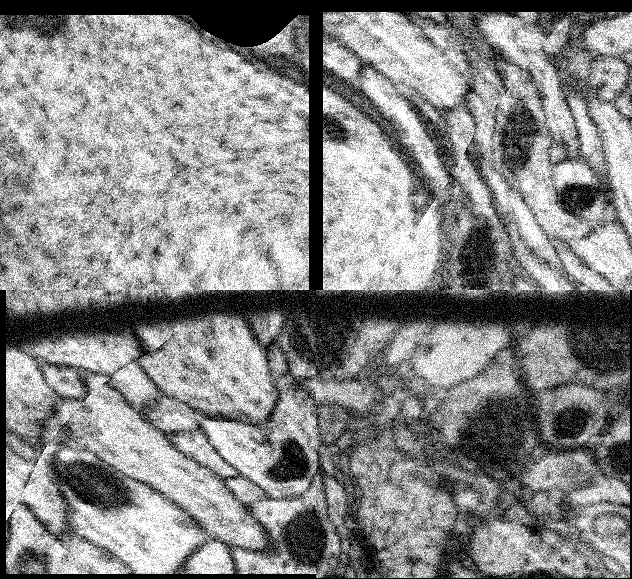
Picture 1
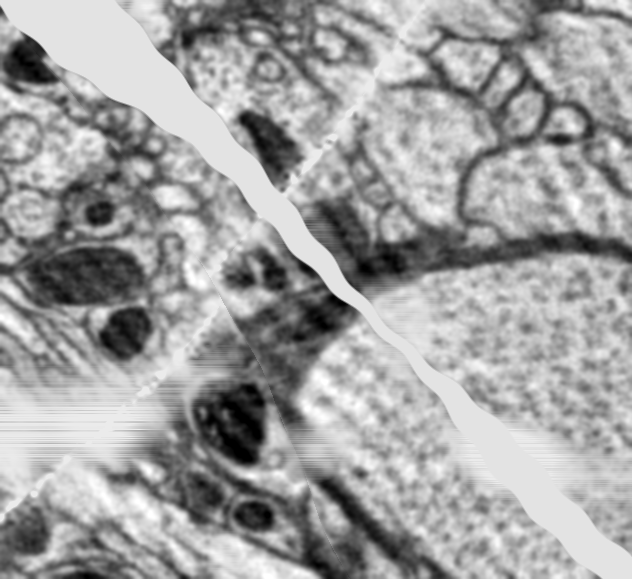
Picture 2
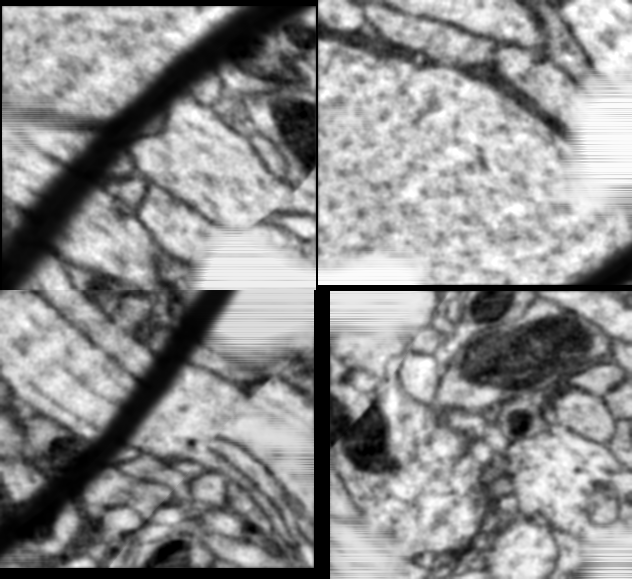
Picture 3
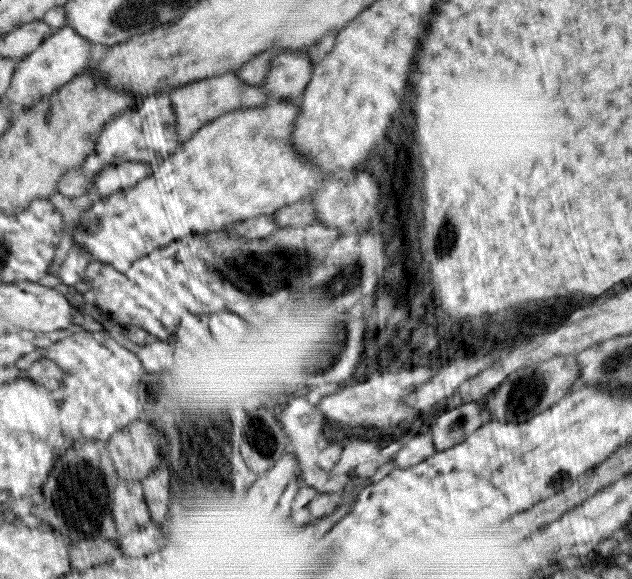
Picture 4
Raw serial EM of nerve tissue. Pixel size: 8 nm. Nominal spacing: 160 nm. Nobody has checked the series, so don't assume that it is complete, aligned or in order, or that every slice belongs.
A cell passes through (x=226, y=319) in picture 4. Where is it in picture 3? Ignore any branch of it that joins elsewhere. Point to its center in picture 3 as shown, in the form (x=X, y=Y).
(x=419, y=375)

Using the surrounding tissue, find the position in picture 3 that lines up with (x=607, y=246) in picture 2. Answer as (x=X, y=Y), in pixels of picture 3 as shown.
(x=46, y=113)

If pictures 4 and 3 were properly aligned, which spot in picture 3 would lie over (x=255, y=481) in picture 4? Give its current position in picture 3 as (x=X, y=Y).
(x=205, y=554)

